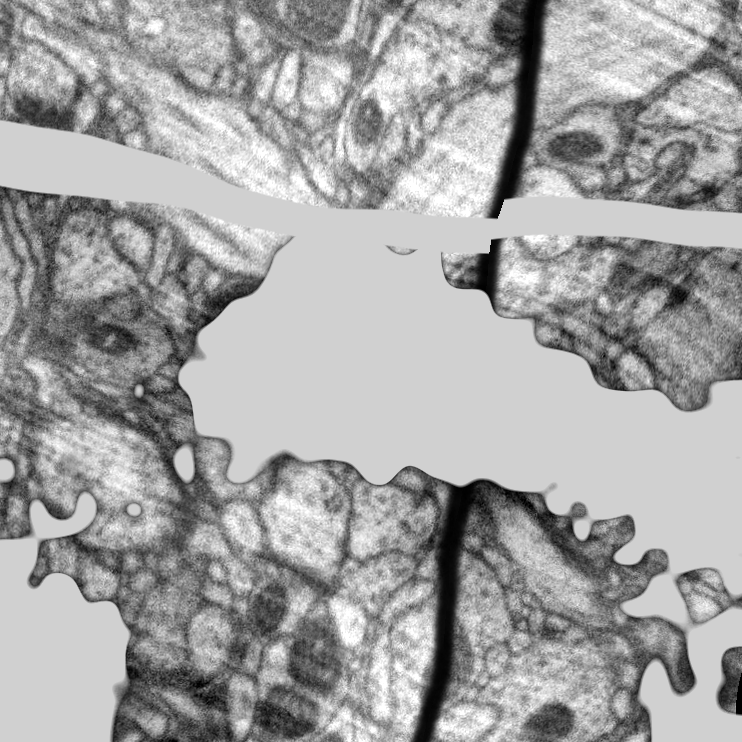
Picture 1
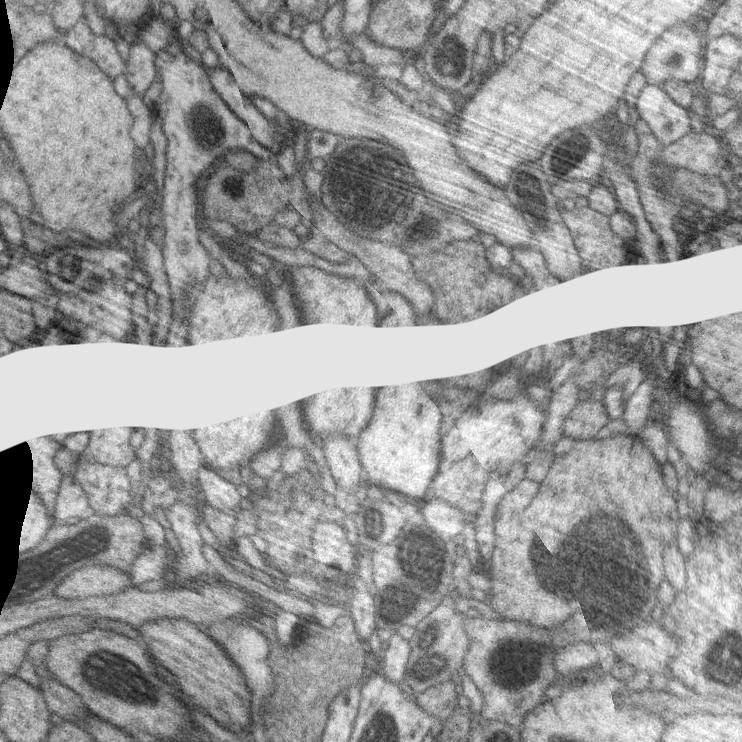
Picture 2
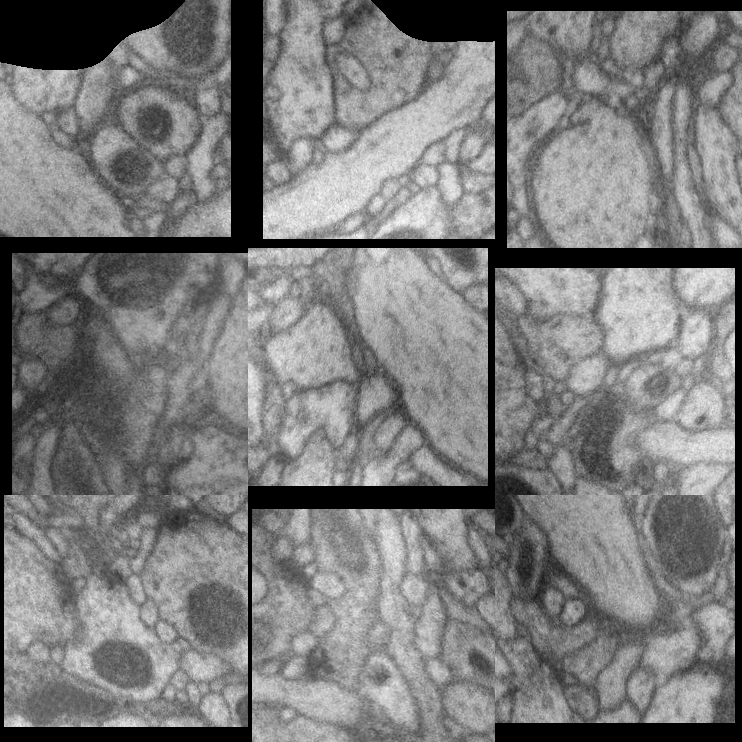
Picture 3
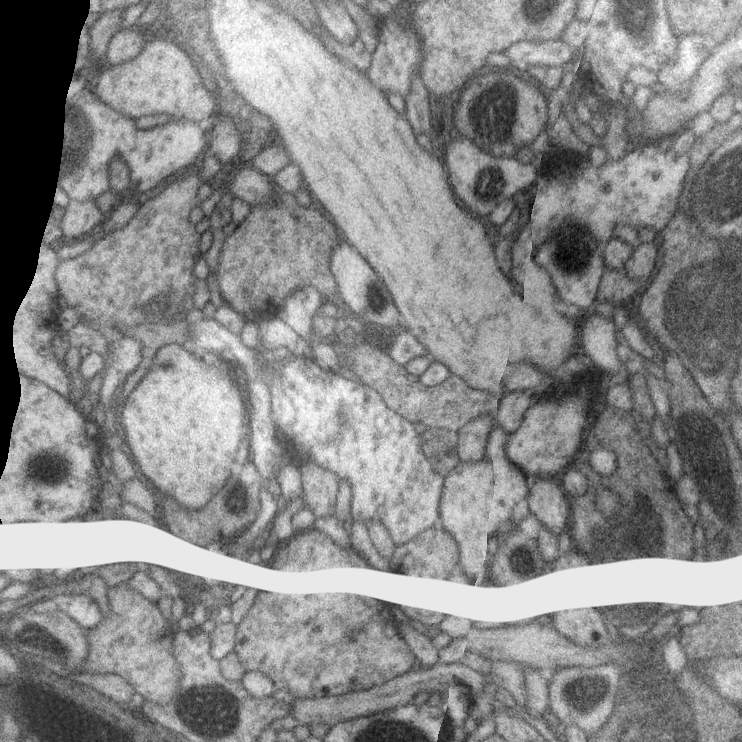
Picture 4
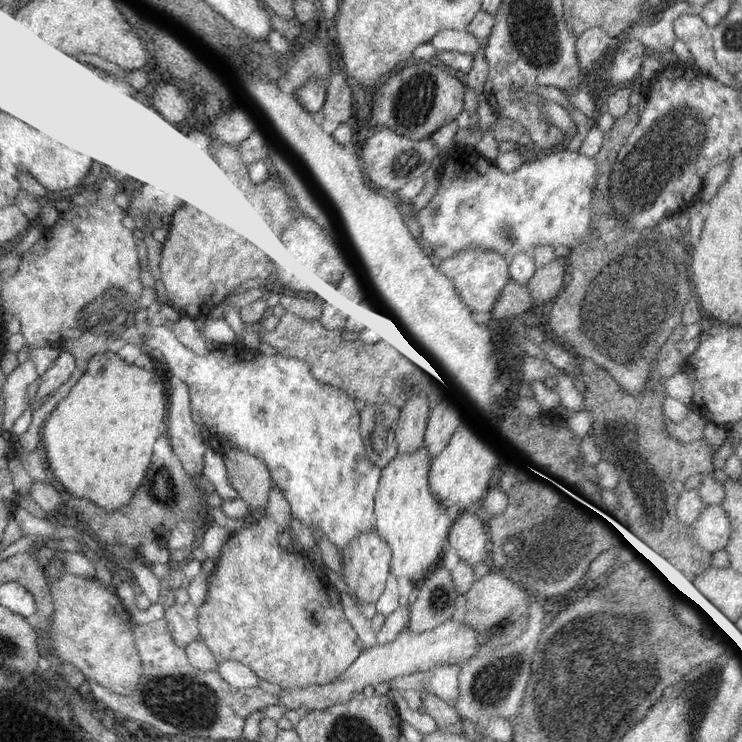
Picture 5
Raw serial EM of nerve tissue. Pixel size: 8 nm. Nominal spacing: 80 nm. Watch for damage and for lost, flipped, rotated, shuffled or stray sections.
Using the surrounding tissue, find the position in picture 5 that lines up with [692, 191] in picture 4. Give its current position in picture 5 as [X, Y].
[597, 196]

